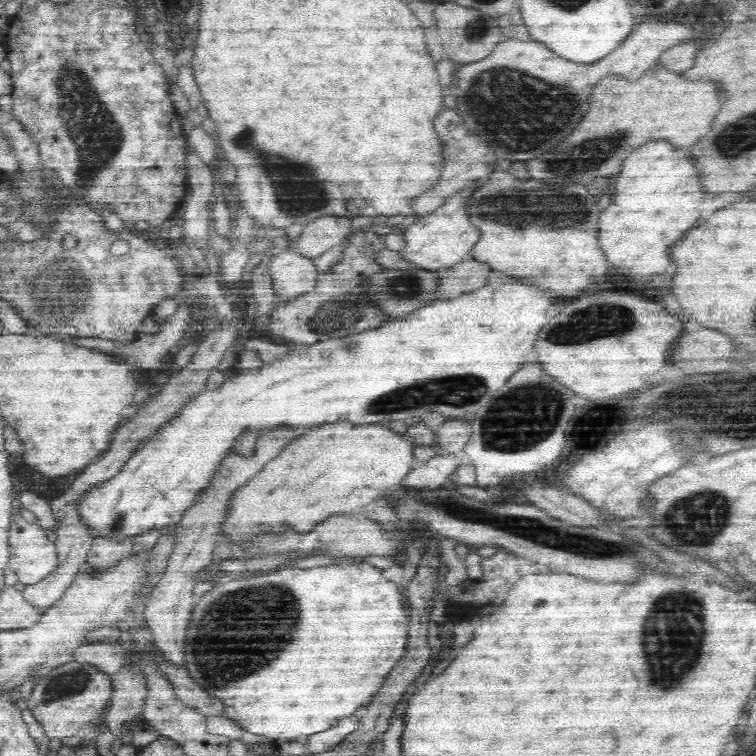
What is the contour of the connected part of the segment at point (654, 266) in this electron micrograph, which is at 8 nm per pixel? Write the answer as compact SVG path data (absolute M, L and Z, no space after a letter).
M648 142L636 150L630 152L630 156L624 160L620 174L614 182L614 194L612 194L612 206L600 212L598 218L598 246L602 254L606 256L606 262L610 266L610 274L622 274L632 284L642 284L646 276L660 274L670 264L670 258L666 254L668 244L672 244L676 238L680 238L690 226L696 224L700 218L698 214L698 202L704 200L704 192L698 186L696 172L692 168L692 162L678 154L672 146L666 142Z

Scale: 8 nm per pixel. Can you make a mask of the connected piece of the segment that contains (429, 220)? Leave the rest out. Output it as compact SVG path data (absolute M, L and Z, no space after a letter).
M459 192L445 200L445 203L430 216L416 218L416 222L412 222L410 226L403 229L405 243L396 251L400 258L406 261L407 268L420 267L420 269L438 273L469 258L472 244L478 241L478 230L468 219L464 218L464 214L466 214L464 200L466 198L468 198L468 192L466 194Z

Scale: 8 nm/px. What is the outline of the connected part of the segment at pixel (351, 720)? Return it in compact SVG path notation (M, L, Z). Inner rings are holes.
M357 714L345 717L340 720L336 726L320 732L320 734L312 734L303 739L307 753L310 755L320 754L333 748L336 748L344 737L348 736L352 730L356 730Z

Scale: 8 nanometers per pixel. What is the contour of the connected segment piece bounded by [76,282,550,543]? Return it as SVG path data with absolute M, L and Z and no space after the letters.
M512 282L512 284L502 284L500 288L492 290L490 286L498 286L498 284L488 284L470 292L450 299L436 299L430 304L414 310L412 314L408 314L402 320L394 320L388 322L380 328L374 330L366 330L366 332L358 332L358 334L350 334L344 338L330 338L330 340L320 340L314 344L296 343L295 348L288 349L288 354L284 358L278 358L274 362L262 362L258 370L248 372L248 370L240 370L236 376L226 378L220 386L216 388L206 388L202 394L194 396L188 404L184 404L180 408L180 414L176 414L172 420L168 420L166 424L162 424L158 428L158 432L144 440L142 446L126 460L124 468L114 474L112 478L98 482L94 488L90 488L82 498L78 496L76 500L76 515L80 525L88 531L90 539L104 539L114 543L123 543L128 539L133 540L135 536L140 536L148 530L161 529L166 526L174 526L176 522L180 522L182 514L196 502L198 494L210 486L210 480L214 478L214 474L218 472L218 466L222 464L222 460L230 454L230 448L234 446L234 440L244 434L244 432L256 432L256 434L266 434L272 432L276 428L300 428L300 426L320 426L320 424L334 424L334 422L352 422L352 424L372 425L378 422L388 422L390 420L406 420L412 416L422 416L425 412L436 411L445 414L448 418L462 418L468 415L476 414L479 408L490 402L490 398L494 396L494 392L498 388L502 388L508 378L520 368L522 362L526 362L526 354L532 352L532 344L536 338L536 332L546 324L546 312L550 306L550 298L540 294L540 290L536 286L522 286L520 282Z

